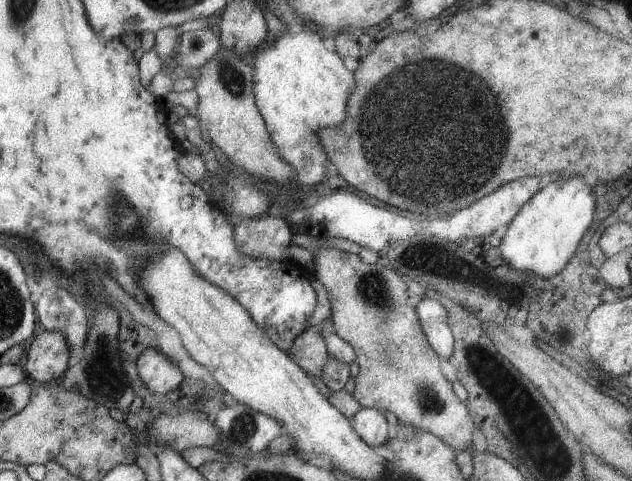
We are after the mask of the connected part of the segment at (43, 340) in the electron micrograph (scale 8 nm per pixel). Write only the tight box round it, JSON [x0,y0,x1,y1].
[24,331,69,383]

